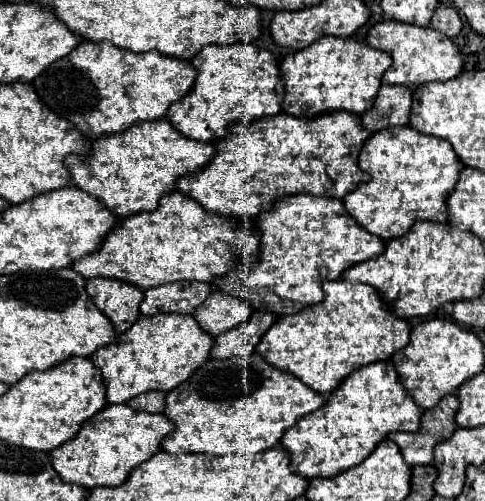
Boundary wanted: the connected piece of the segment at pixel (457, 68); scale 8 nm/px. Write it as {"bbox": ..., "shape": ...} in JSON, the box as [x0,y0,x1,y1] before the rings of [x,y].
{"bbox":[368,21,464,87],"shape":[[[382,21],[376,23],[368,31],[368,45],[378,47],[392,55],[392,67],[384,73],[382,85],[406,85],[416,87],[430,81],[448,81],[462,73],[464,61],[460,55],[460,49],[454,45],[450,37],[446,37],[440,31],[434,31],[430,27],[416,27],[400,21]]]}

